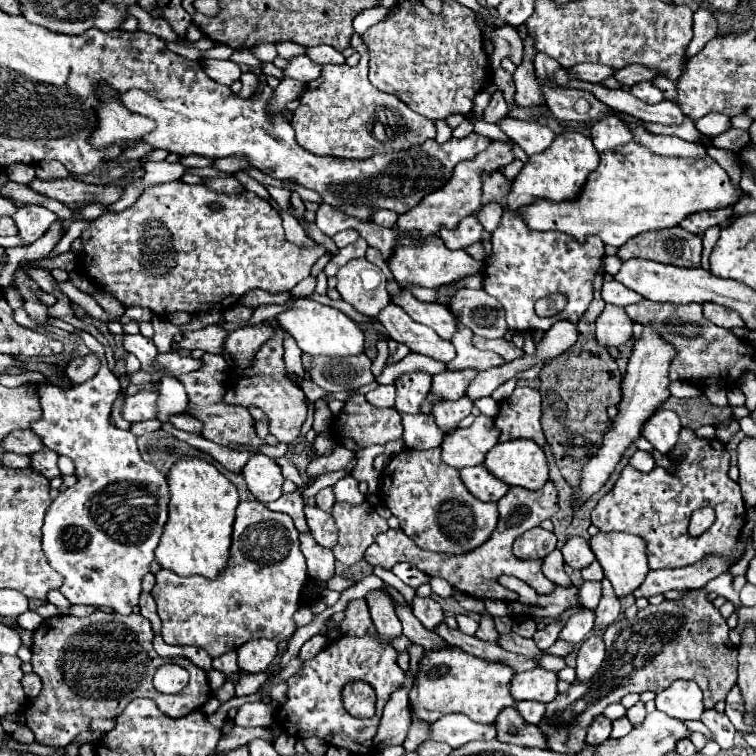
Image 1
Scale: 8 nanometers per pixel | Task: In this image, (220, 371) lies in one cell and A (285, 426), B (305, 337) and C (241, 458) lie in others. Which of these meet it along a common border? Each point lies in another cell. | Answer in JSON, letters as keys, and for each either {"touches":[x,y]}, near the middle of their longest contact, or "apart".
{"A":{"touches":[225,394]},"B":"apart","C":{"touches":[212,441]}}

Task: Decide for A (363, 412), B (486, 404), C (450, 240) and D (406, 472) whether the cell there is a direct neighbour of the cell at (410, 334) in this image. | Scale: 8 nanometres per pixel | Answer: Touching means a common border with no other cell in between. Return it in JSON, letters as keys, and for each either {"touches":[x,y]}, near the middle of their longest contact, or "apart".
{"A":"apart","B":"apart","C":"apart","D":"apart"}

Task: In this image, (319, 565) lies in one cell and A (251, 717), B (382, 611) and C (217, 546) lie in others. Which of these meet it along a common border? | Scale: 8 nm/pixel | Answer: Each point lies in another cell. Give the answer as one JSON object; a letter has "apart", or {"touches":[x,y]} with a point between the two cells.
{"A":"apart","B":"apart","C":"apart"}

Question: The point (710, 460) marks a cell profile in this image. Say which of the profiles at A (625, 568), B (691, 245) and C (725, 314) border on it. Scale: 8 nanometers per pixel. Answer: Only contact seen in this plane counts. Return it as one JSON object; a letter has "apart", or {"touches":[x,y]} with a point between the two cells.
{"A":{"touches":[638,536]},"B":"apart","C":"apart"}

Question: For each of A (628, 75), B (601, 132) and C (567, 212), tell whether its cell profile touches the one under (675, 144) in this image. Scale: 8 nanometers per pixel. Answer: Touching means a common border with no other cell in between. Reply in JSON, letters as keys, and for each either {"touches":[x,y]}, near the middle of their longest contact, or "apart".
{"A":"apart","B":{"touches":[631,131]},"C":{"touches":[667,155]}}

